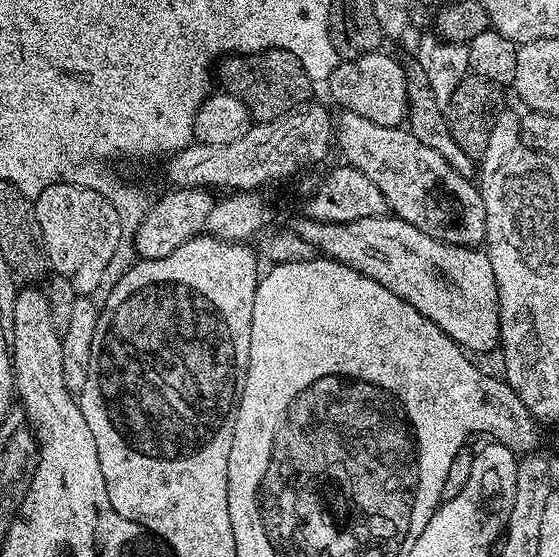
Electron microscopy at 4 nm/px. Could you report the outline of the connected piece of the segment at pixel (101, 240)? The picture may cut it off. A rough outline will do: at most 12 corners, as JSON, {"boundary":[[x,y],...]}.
{"boundary":[[84,184],[34,197],[50,271],[95,294],[125,226]]}

